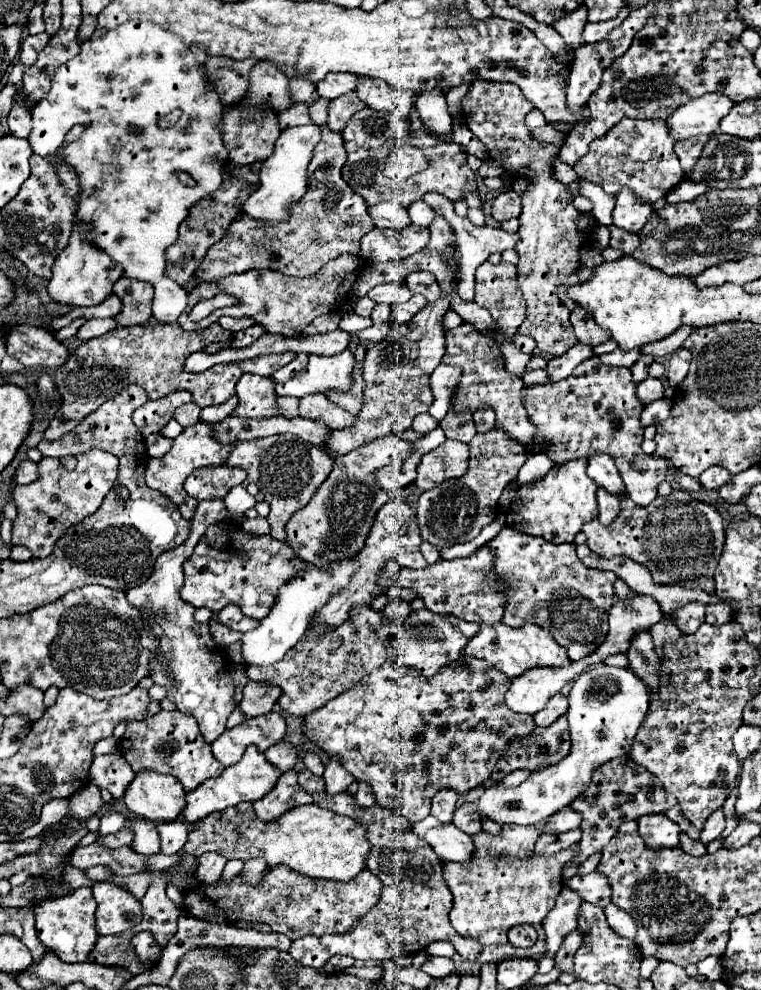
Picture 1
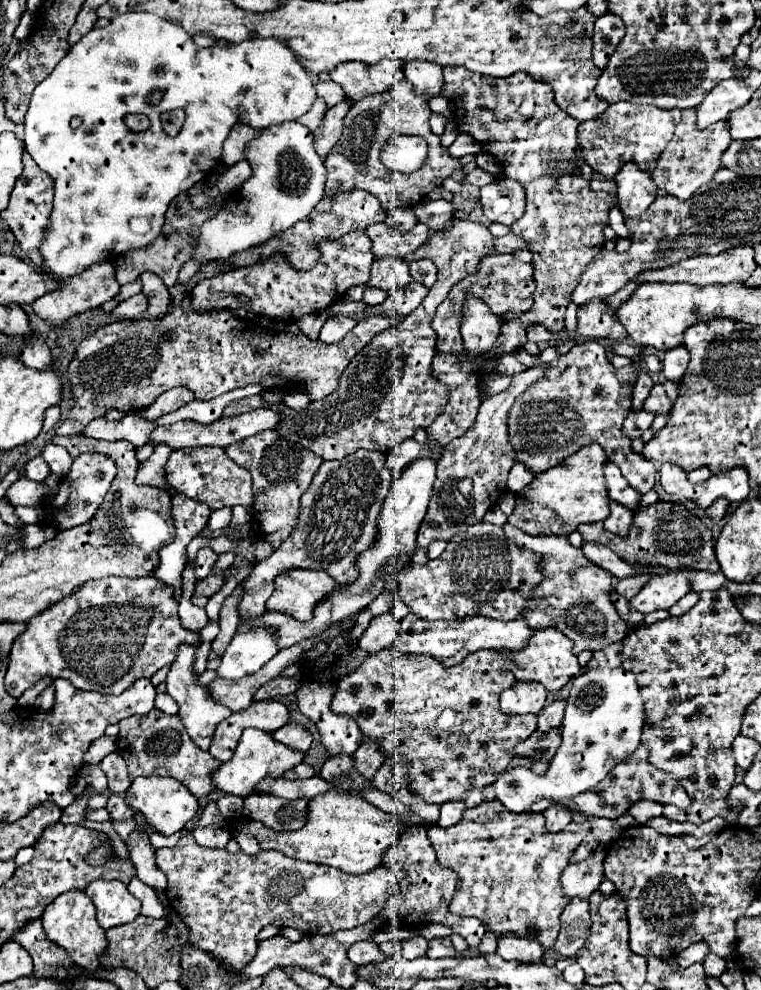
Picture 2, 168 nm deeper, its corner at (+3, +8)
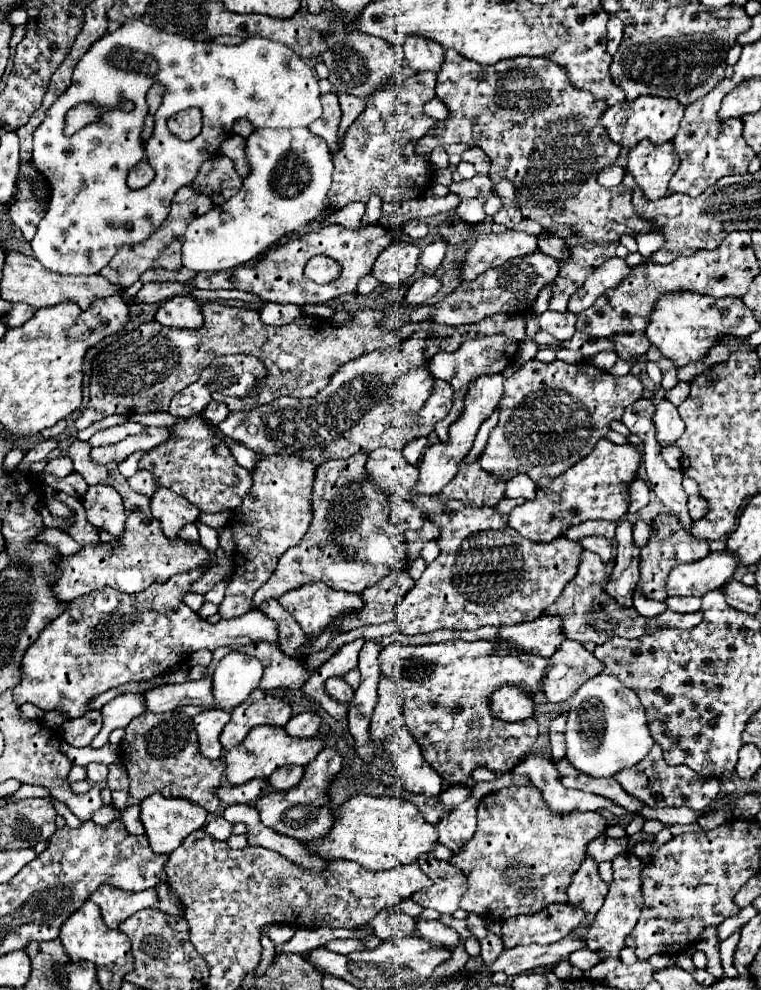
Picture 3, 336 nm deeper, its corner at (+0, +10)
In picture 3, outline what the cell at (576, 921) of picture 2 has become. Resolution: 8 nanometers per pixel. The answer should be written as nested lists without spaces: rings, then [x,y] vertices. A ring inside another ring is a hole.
[[[585,857],[583,865],[579,867],[579,871],[575,873],[575,877],[571,881],[571,889],[567,889],[569,905],[575,909],[581,909],[585,913],[581,929],[587,929],[587,925],[595,919],[597,911],[603,905],[607,889],[609,889],[609,885],[601,881],[595,861]]]

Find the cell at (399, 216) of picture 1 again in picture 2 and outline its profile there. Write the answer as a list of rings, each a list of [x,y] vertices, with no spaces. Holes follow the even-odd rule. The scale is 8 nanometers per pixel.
[[[392,209],[386,215],[386,225],[398,229],[398,231],[410,231],[418,223],[412,209]]]

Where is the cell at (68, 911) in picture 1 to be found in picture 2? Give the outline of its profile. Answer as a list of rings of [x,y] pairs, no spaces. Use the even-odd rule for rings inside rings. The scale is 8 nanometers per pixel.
[[[68,891],[60,897],[56,897],[44,911],[42,915],[42,925],[44,931],[48,935],[48,939],[60,947],[64,947],[68,951],[68,955],[84,969],[88,971],[98,971],[102,967],[100,963],[100,955],[106,951],[108,947],[108,939],[106,939],[106,931],[98,925],[96,921],[96,909],[92,899],[88,899],[88,895],[84,891]]]

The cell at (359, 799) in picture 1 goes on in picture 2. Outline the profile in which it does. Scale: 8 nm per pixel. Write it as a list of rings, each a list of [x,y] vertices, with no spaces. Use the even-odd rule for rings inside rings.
[[[364,741],[358,747],[358,751],[354,753],[354,765],[356,765],[356,769],[364,777],[368,777],[368,779],[374,777],[374,771],[380,767],[382,761],[384,761],[384,757],[382,757],[380,747],[378,747],[376,741]]]

